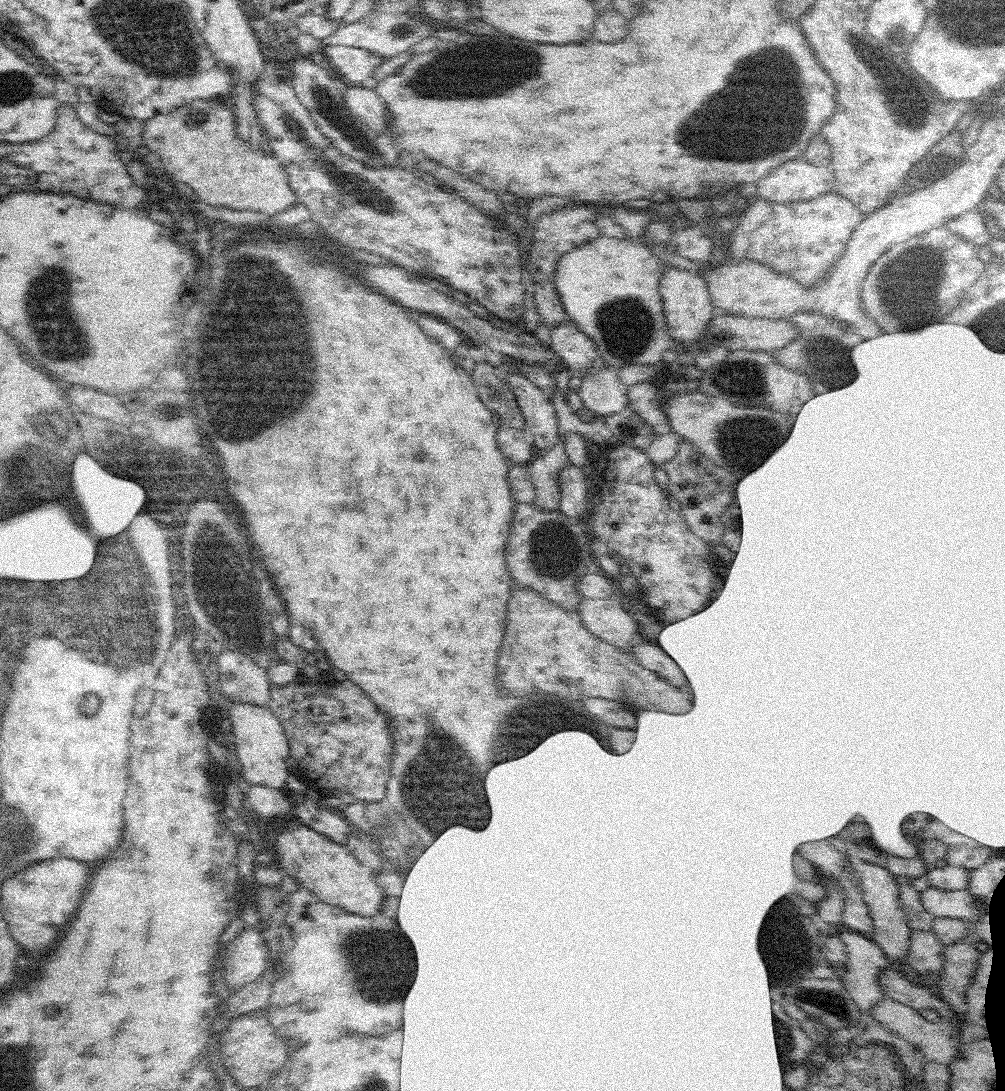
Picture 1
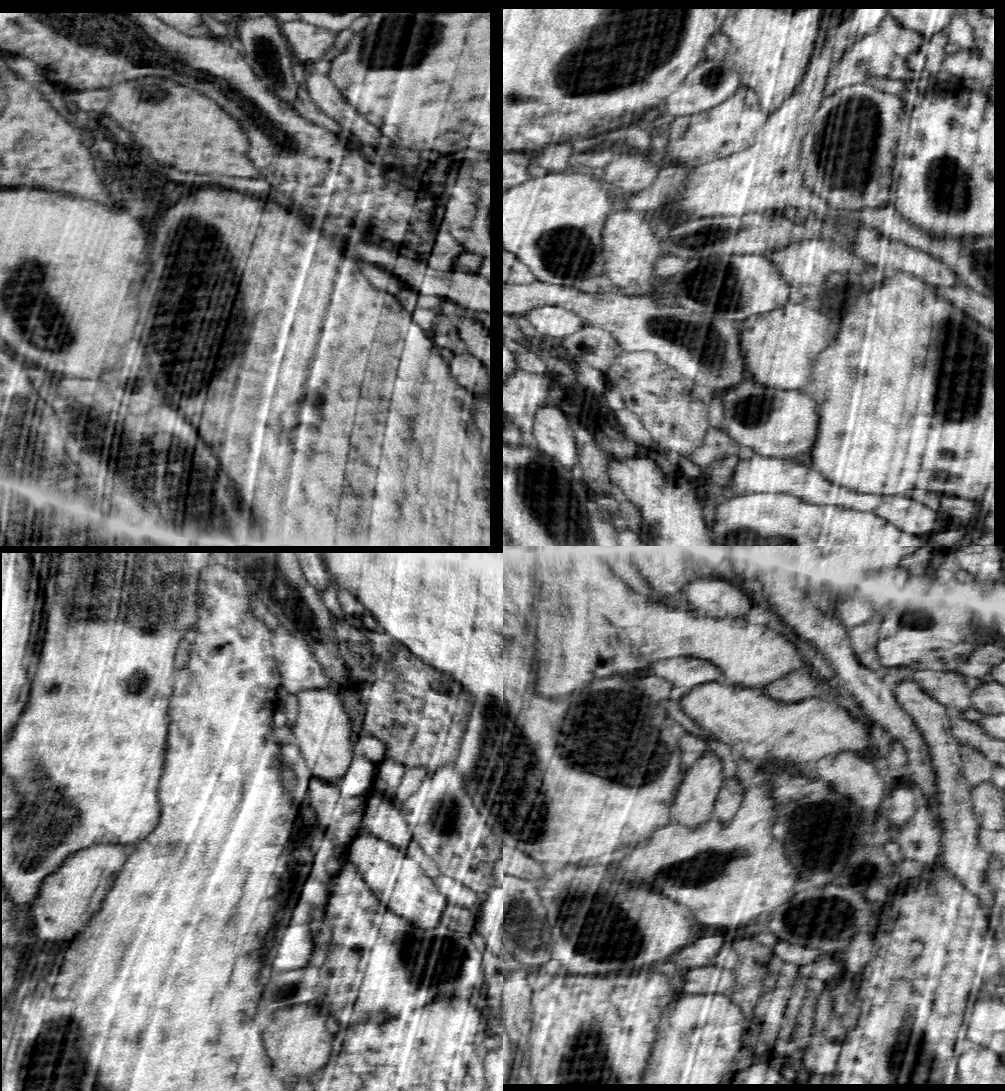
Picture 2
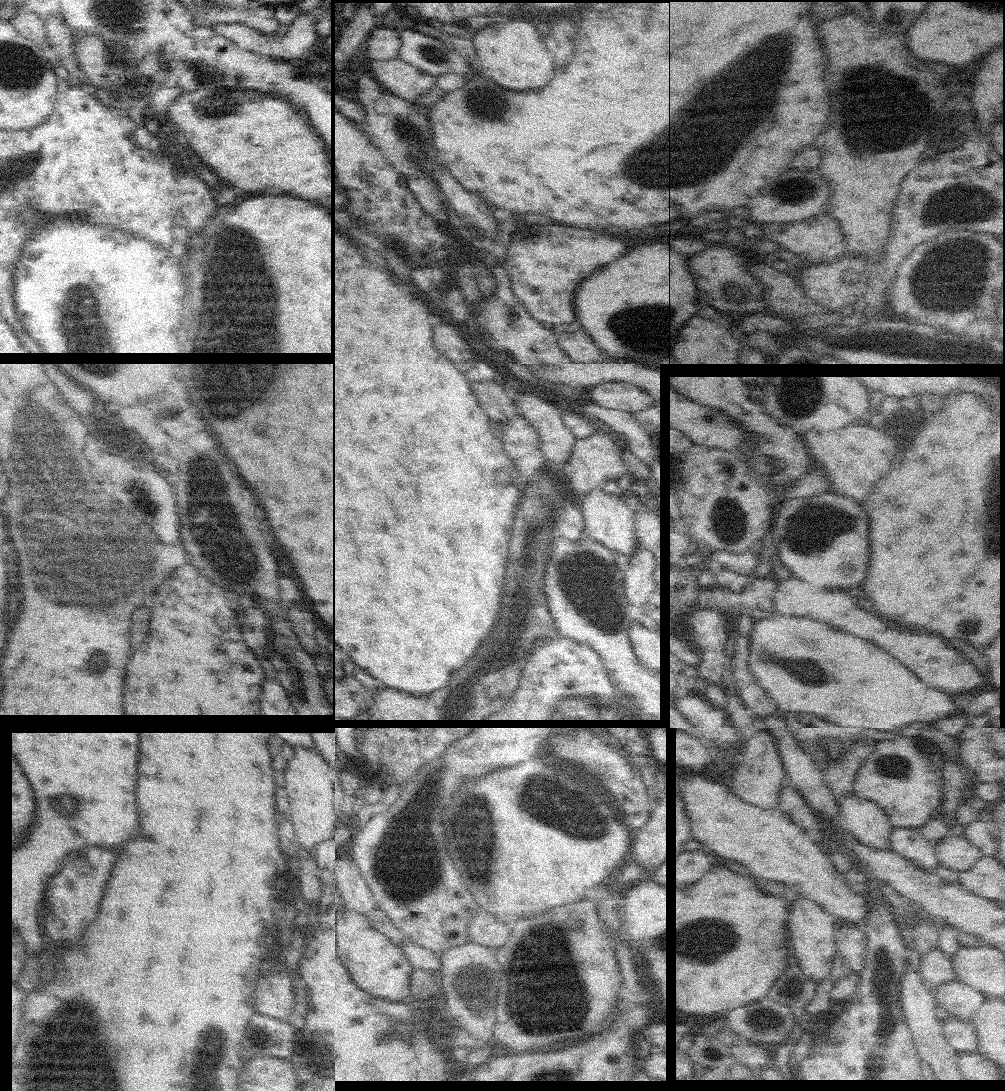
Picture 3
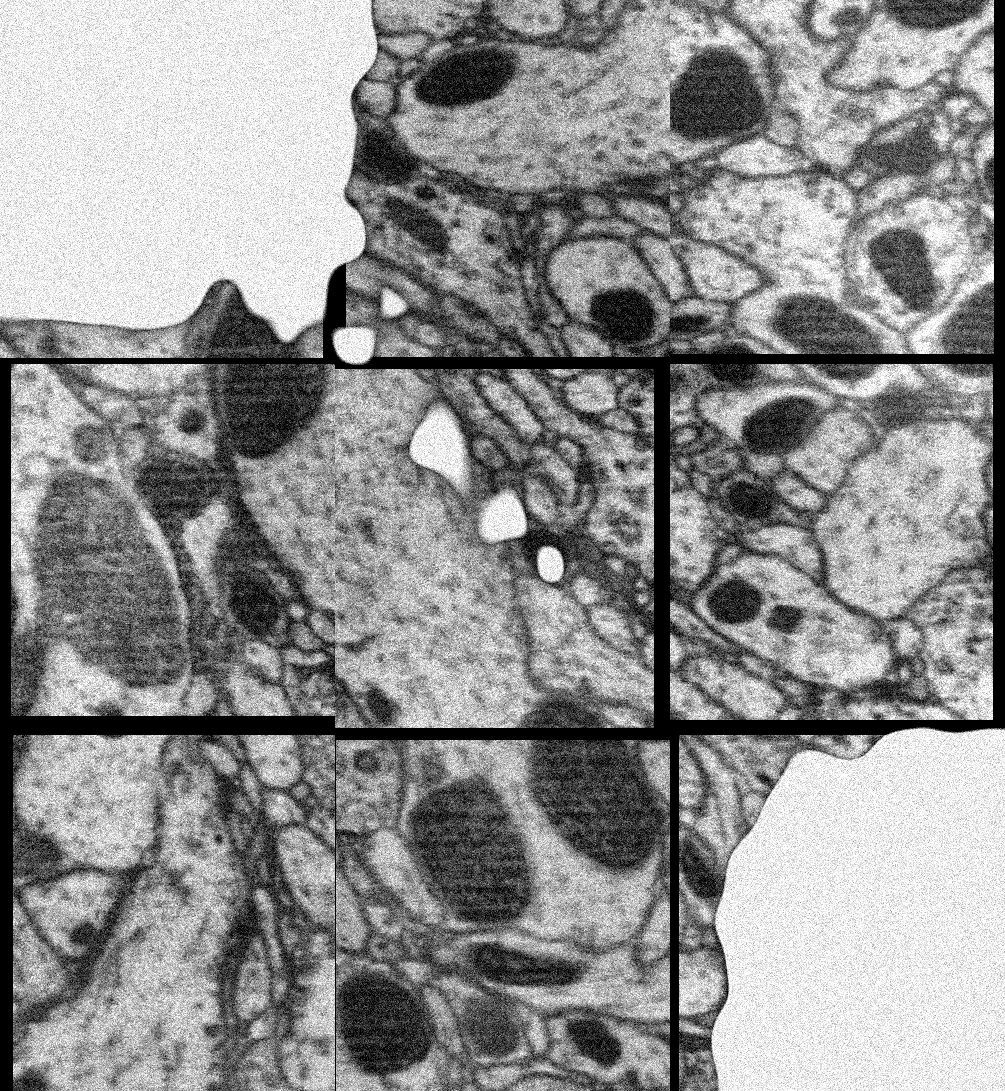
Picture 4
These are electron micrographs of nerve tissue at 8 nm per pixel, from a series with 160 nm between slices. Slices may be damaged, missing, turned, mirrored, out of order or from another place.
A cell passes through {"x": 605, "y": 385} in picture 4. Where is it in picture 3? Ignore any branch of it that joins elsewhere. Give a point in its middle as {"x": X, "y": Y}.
{"x": 626, "y": 397}

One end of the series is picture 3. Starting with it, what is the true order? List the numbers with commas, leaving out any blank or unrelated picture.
3, 2, 1, 4

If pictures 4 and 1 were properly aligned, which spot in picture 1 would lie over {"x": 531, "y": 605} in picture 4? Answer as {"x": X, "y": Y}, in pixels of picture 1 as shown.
{"x": 520, "y": 595}

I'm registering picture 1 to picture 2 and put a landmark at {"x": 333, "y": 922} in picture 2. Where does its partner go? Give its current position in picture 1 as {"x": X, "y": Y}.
{"x": 289, "y": 933}

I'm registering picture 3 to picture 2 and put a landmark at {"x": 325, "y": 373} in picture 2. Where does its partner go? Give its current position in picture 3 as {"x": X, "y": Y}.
{"x": 360, "y": 435}

